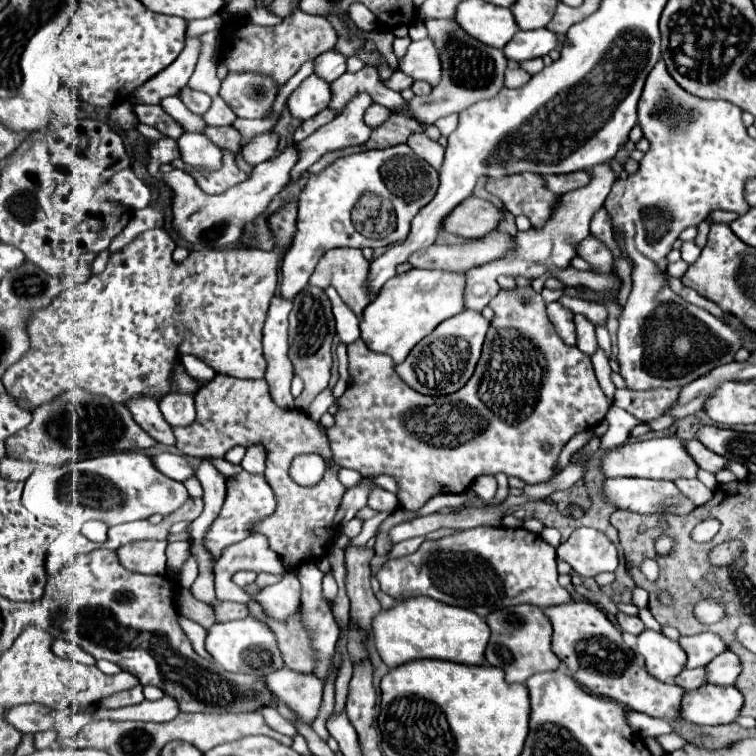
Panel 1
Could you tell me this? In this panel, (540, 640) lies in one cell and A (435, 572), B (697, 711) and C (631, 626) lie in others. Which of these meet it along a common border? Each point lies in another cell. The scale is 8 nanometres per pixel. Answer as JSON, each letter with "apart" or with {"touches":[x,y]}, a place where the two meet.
{"A":{"touches":[516,604]},"B":"apart","C":"apart"}

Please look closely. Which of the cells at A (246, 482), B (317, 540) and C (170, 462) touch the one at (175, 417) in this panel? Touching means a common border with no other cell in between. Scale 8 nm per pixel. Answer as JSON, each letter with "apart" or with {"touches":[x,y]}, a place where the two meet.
{"A":"apart","B":{"touches":[195,415]},"C":"apart"}

